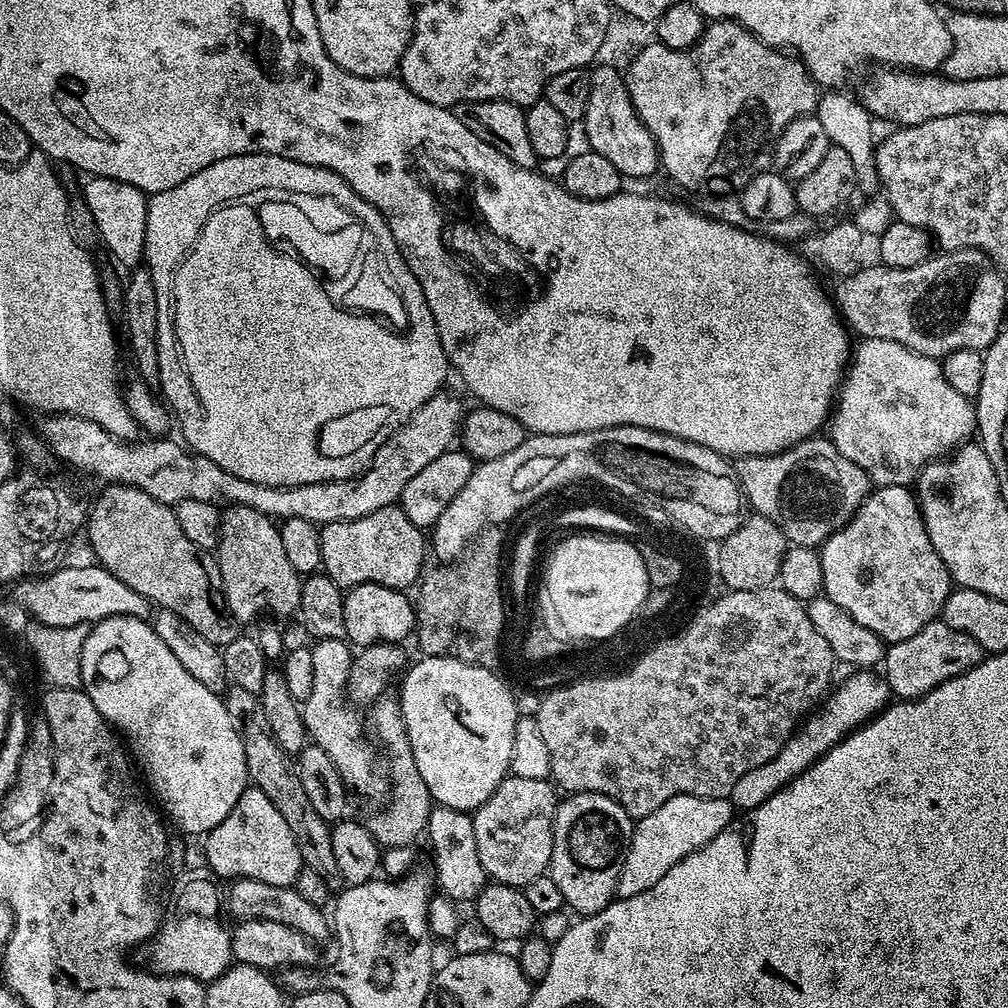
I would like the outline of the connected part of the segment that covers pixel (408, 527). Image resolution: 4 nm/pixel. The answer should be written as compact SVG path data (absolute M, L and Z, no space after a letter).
M399 506L374 510L374 514L366 514L366 518L323 525L320 528L320 549L323 575L330 577L342 590L357 588L360 584L381 584L387 588L408 590L425 571L425 533L406 518Z

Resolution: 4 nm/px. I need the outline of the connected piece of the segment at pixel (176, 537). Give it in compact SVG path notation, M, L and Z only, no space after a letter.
M129 484L101 488L104 489L96 505L91 505L86 516L88 544L96 555L95 563L142 594L157 609L177 612L206 642L223 646L241 635L241 625L232 617L224 597L215 555L207 548L194 546L182 534L175 511Z

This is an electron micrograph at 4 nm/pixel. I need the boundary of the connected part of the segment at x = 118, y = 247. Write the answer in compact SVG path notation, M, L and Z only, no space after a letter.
M104 176L91 177L84 188L84 200L91 221L97 225L104 248L124 266L130 268L143 261L145 250L147 195L129 183Z

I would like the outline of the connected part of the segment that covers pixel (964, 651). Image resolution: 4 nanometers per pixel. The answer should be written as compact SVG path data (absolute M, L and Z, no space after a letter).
M937 618L911 638L902 638L902 642L887 645L882 661L882 675L893 697L901 701L917 700L950 678L978 666L985 655L984 649L974 642L974 638L970 638L970 634L954 630L954 626L950 626L943 618Z

